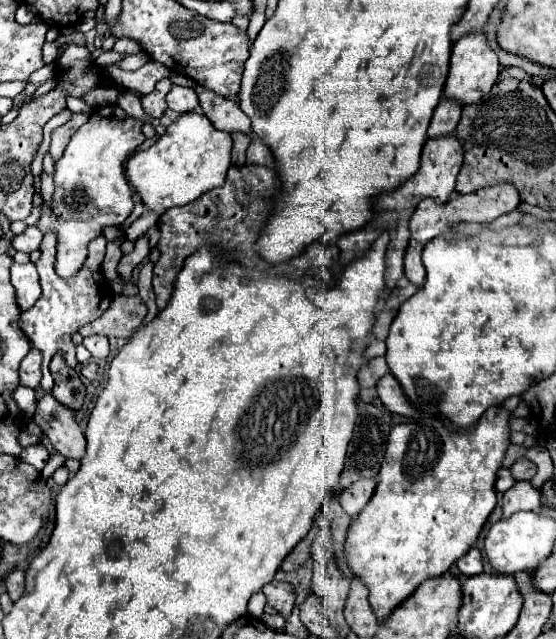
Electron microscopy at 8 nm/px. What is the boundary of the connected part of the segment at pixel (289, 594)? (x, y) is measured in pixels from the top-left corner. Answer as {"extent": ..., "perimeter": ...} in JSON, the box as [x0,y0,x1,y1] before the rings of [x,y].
{"extent":[262,580,296,616],"perimeter":[[[272,580],[268,582],[262,592],[266,594],[268,604],[280,612],[282,616],[290,616],[294,604],[296,604],[296,588],[290,582],[284,580]]]}

